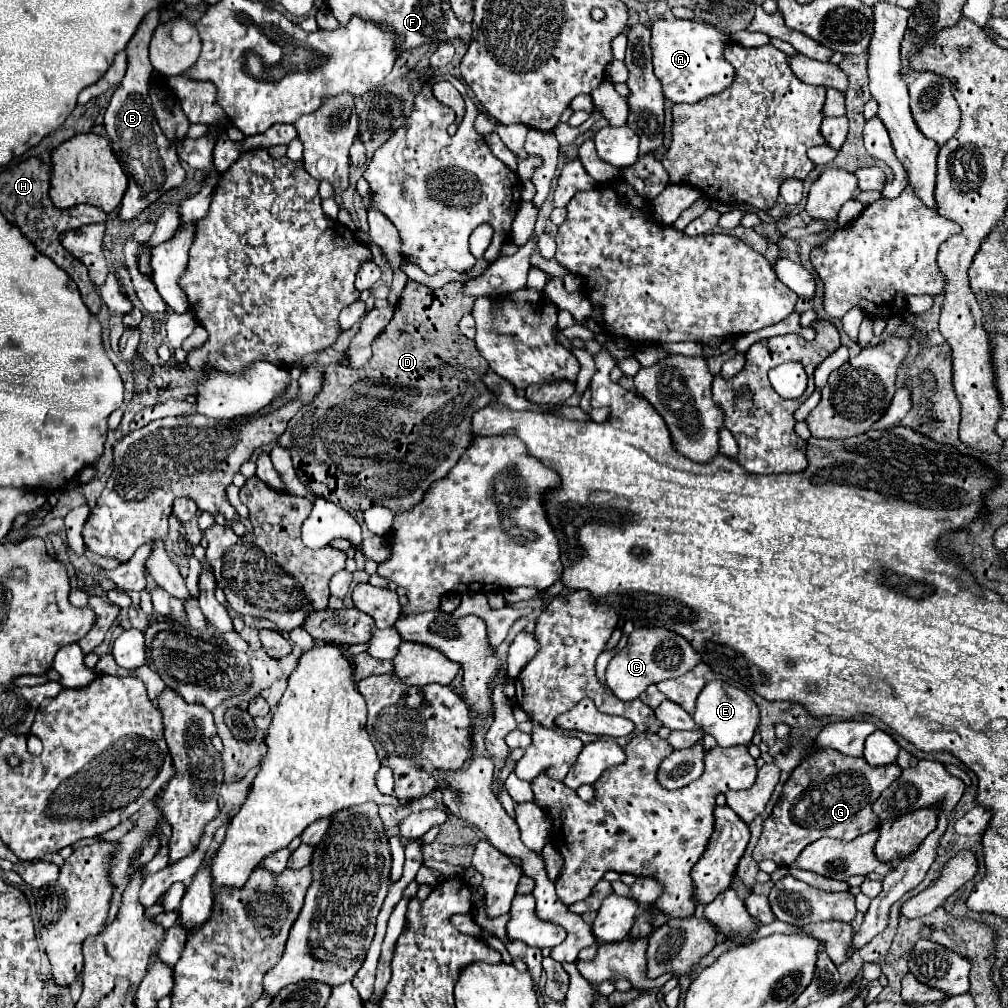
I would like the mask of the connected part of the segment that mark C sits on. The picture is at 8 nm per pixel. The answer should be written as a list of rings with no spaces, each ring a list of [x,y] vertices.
[[[639,627],[629,635],[627,647],[611,659],[607,667],[607,685],[619,699],[631,701],[637,699],[649,685],[679,677],[691,671],[699,661],[701,655],[681,635],[661,627]]]

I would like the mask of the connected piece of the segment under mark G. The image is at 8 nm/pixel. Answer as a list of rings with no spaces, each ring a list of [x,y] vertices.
[[[809,749],[801,765],[785,781],[779,803],[763,825],[763,835],[753,851],[753,859],[757,863],[771,859],[781,867],[789,867],[805,845],[821,837],[851,841],[877,829],[879,819],[871,811],[871,805],[899,775],[901,769],[897,763],[871,767],[863,757],[845,757],[833,749]]]

